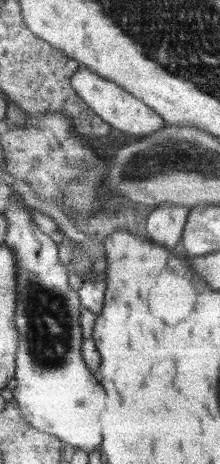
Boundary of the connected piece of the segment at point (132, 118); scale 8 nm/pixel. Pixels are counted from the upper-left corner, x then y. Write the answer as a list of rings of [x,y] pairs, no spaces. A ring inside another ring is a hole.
[[[81,66],[71,77],[71,83],[75,91],[90,105],[90,108],[98,113],[107,123],[120,129],[123,133],[131,135],[151,135],[166,126],[166,121],[151,106],[135,94],[129,93],[123,86],[98,73],[90,70],[87,66]]]

